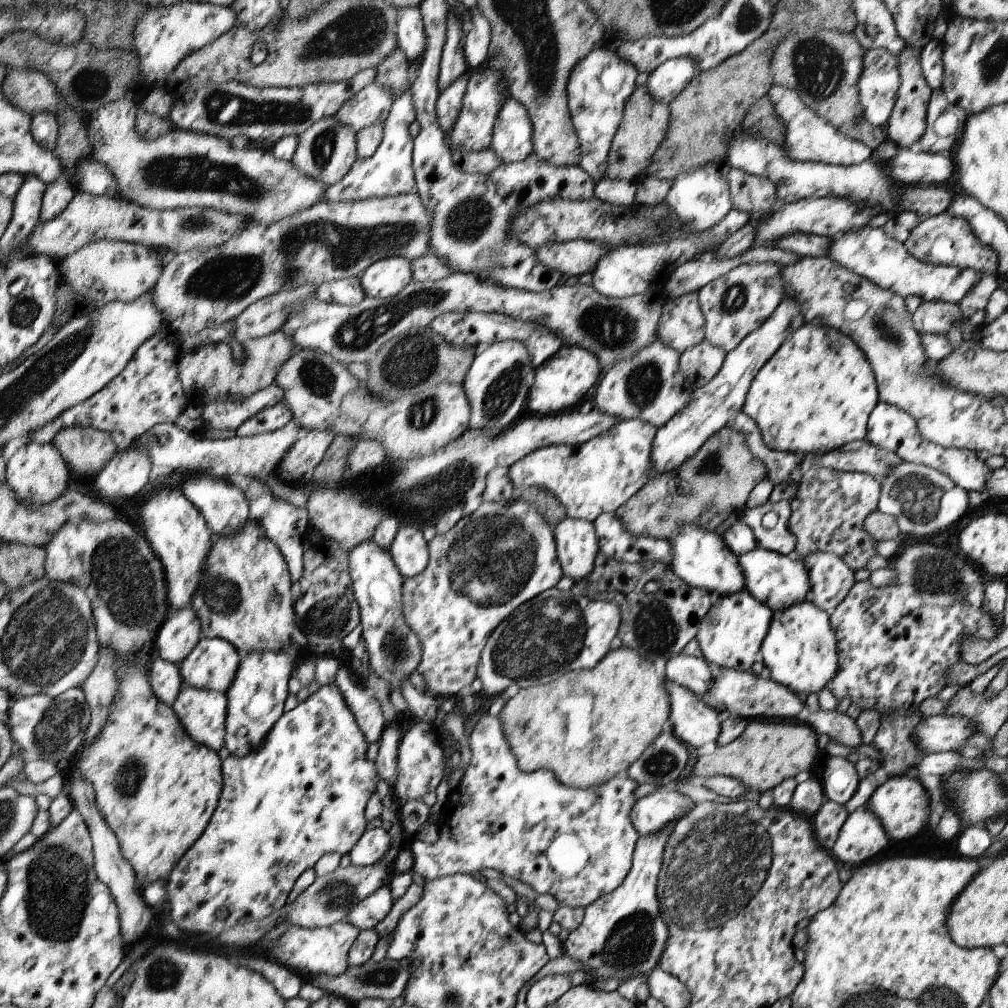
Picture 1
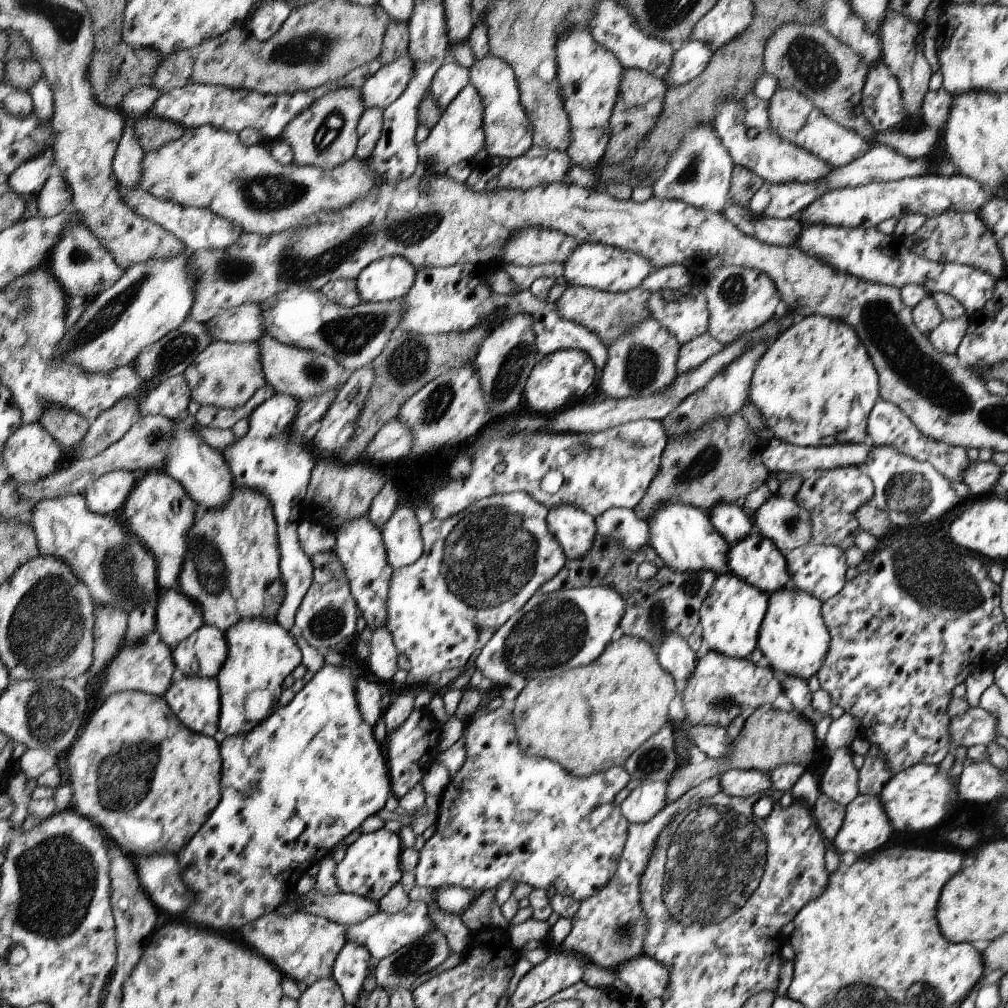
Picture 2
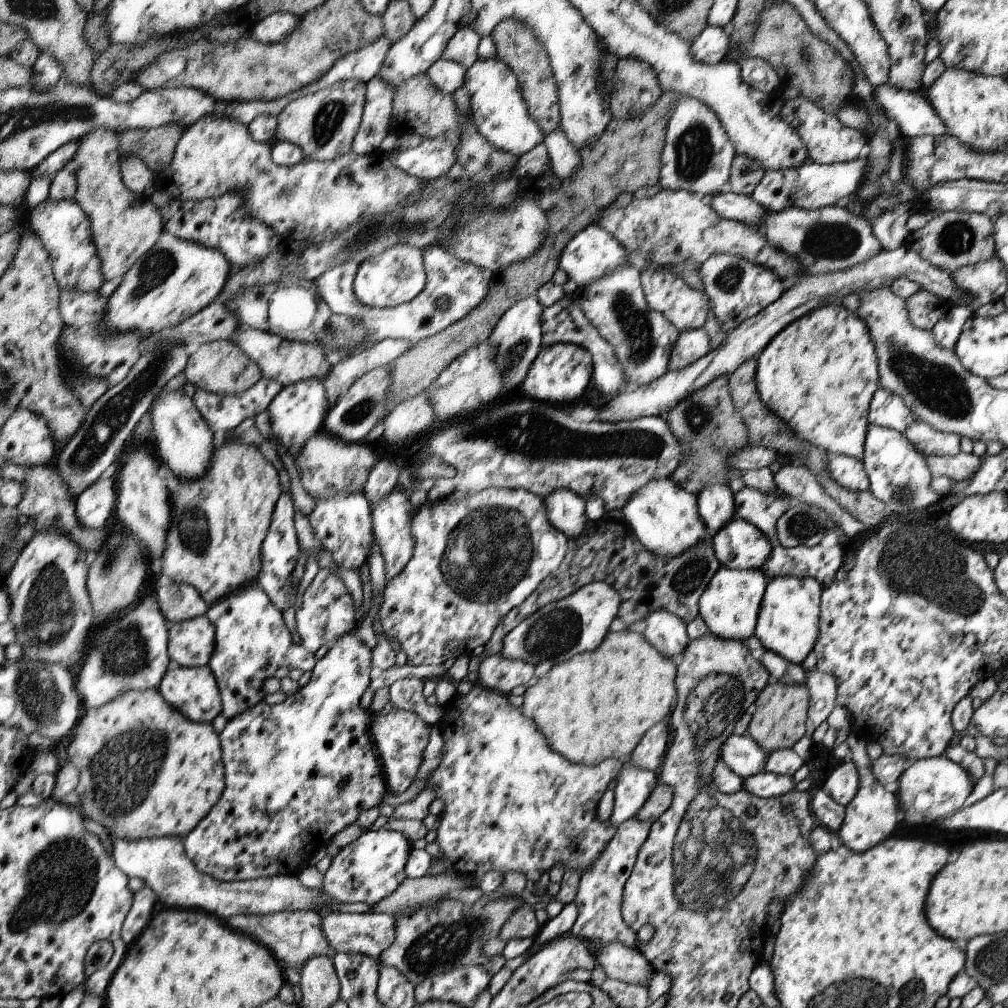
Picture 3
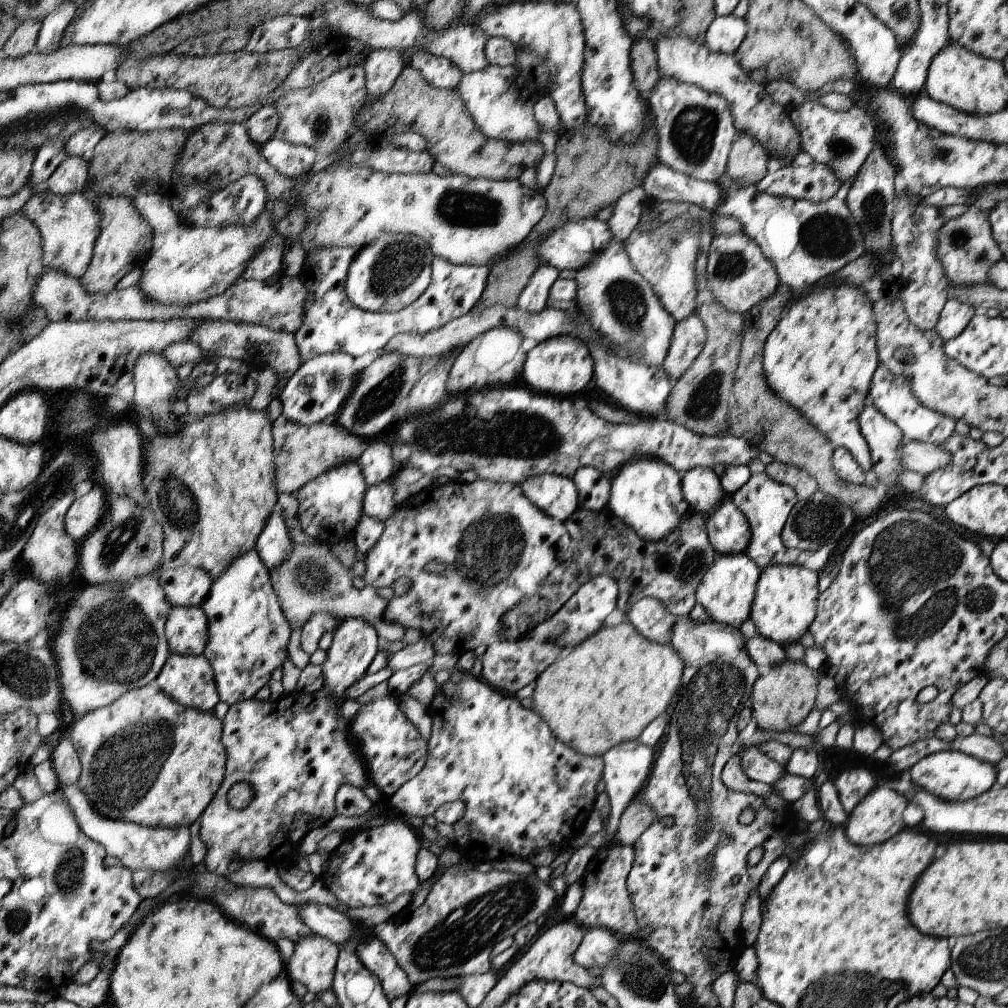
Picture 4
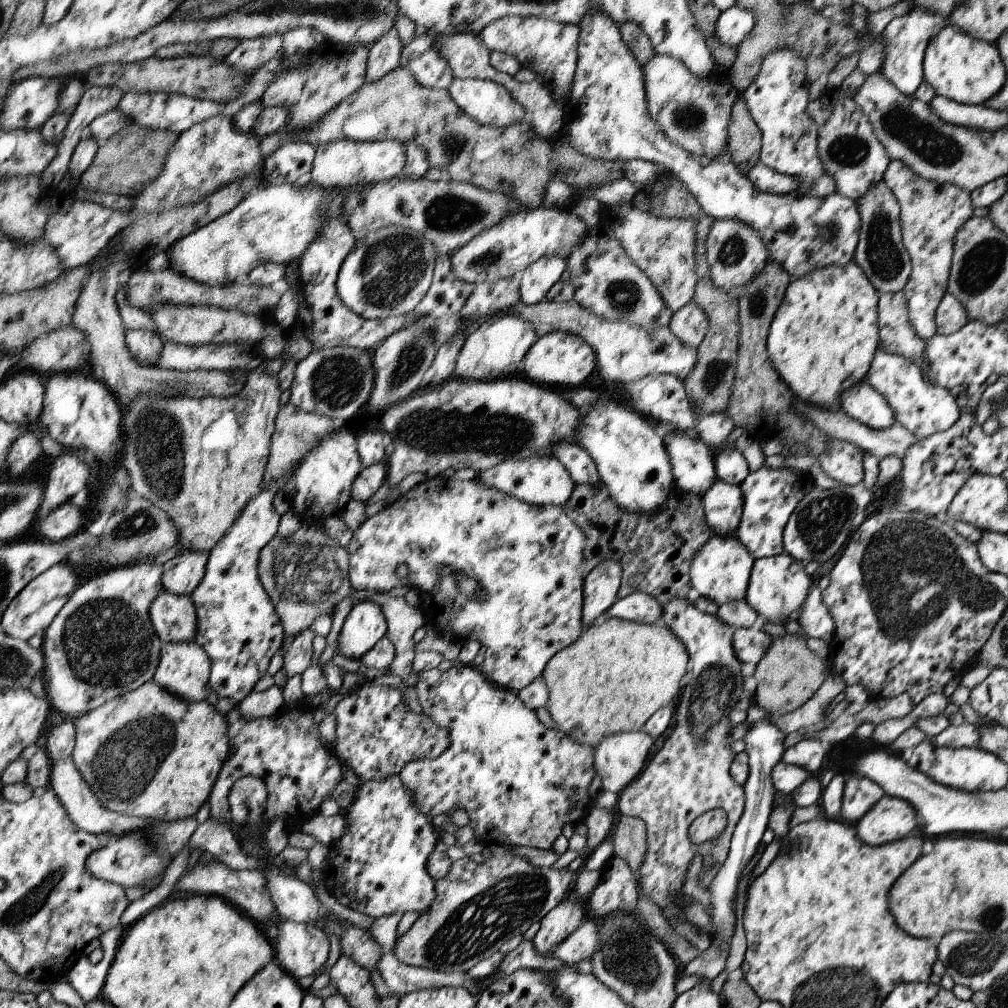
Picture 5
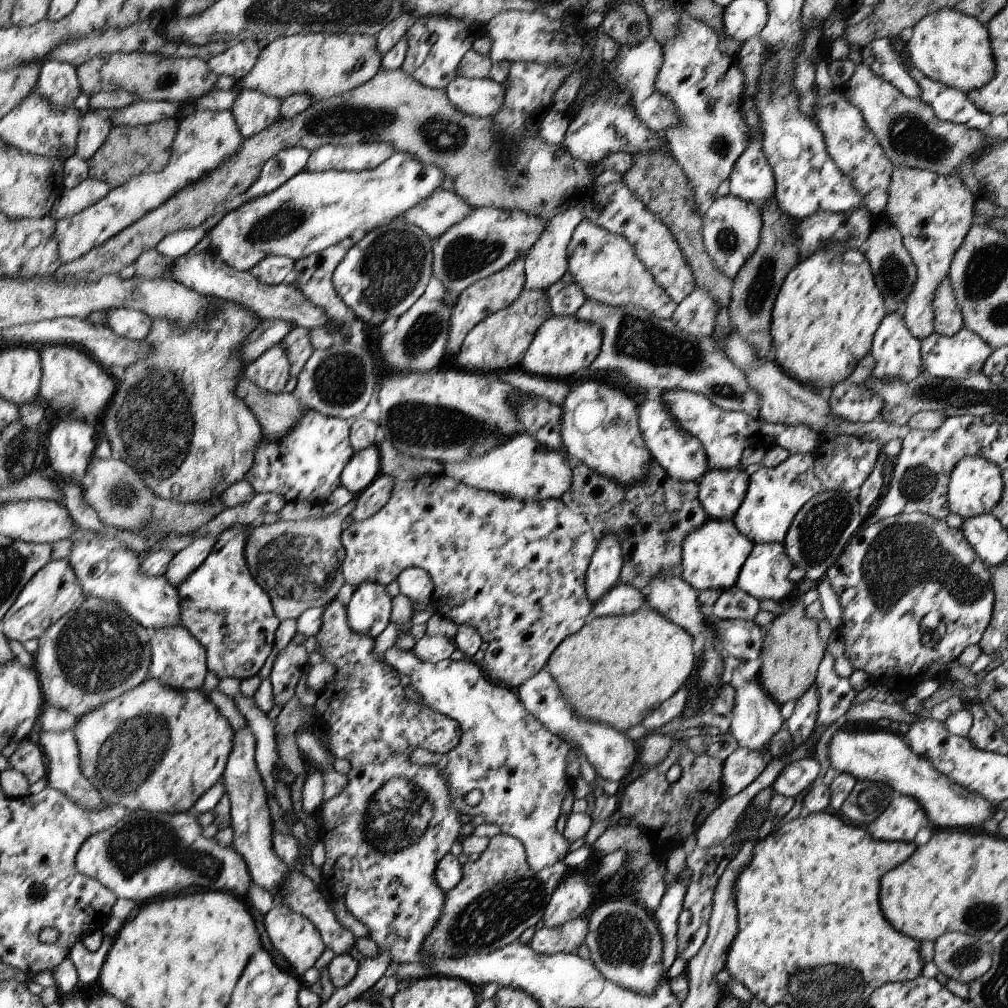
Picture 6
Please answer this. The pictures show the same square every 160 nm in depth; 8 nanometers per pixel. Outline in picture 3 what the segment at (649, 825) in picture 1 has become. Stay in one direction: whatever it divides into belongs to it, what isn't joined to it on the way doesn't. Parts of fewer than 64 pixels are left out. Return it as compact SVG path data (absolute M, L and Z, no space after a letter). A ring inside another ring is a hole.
M628 758L623 759L618 778L614 790L614 810L609 818L616 828L638 814L658 785L658 774L635 767Z

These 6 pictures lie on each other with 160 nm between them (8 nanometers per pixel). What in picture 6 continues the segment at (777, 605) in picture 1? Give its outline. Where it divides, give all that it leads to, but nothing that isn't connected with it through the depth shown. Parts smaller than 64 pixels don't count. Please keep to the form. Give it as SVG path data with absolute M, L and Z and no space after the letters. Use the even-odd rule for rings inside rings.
M708 470L699 482L699 501L708 519L731 521L741 508L750 476L740 470Z

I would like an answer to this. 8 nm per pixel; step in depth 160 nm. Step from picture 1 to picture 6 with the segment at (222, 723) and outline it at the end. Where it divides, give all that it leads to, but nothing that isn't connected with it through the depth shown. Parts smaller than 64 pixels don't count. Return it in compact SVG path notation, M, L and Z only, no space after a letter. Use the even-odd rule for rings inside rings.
M183 625L154 630L151 638L151 666L146 680L159 680L166 686L181 691L200 690L209 670L207 669L207 650Z

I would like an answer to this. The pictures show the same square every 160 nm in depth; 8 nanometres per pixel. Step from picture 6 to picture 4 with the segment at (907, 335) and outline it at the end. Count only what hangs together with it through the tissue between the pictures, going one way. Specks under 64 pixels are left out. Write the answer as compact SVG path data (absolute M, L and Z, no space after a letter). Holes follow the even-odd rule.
M879 365L873 374L869 401L886 418L889 418L900 427L906 441L920 441L942 446L955 433L956 421L953 418L925 407L911 390L908 379L903 376L893 375L884 365Z

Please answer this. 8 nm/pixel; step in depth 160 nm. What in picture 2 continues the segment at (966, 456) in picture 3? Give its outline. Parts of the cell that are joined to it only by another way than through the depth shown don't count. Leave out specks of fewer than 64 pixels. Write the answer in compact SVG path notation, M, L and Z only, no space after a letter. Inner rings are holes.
M977 460L971 462L963 475L963 482L968 485L973 498L992 494L1001 477L1001 468L992 461Z

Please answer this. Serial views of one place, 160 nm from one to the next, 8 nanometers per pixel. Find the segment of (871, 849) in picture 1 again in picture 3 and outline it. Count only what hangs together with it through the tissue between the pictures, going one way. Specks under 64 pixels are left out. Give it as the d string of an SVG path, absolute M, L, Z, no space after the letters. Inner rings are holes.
M851 732L847 736L847 743L852 751L852 762L858 769L859 789L856 796L845 806L845 817L837 832L842 844L857 853L871 849L882 840L886 840L898 822L896 793L888 792L872 774L871 759L866 753L867 742L867 739L858 737Z

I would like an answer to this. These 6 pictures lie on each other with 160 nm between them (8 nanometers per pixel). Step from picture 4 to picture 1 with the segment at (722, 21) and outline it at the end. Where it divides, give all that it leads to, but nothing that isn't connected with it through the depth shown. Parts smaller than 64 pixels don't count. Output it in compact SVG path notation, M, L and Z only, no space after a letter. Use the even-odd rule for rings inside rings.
M688 57L673 58L663 62L649 74L644 86L653 99L667 105L698 74L694 61Z

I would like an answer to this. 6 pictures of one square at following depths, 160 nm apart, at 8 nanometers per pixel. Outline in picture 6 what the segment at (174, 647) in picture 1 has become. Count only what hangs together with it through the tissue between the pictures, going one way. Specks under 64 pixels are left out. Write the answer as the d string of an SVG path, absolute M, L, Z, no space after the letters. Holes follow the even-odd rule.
M217 537L202 538L192 542L187 548L173 556L164 578L172 586L179 587L207 560L214 549Z

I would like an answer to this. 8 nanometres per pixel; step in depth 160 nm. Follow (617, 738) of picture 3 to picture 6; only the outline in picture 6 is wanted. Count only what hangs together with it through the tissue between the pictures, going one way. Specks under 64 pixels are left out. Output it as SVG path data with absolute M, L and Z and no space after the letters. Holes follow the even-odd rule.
M644 604L635 613L600 617L584 625L551 654L546 669L559 683L567 703L581 719L606 723L618 730L628 730L644 721L648 713L658 709L668 698L674 697L686 684L696 666L692 648L694 642L687 630Z

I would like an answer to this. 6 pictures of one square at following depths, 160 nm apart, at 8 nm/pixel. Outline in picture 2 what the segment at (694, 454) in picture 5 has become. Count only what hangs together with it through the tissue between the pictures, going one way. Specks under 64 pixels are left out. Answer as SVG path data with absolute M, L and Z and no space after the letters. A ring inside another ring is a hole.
M734 503L716 505L707 514L710 515L715 529L732 546L755 531L754 518L748 517L748 514Z

